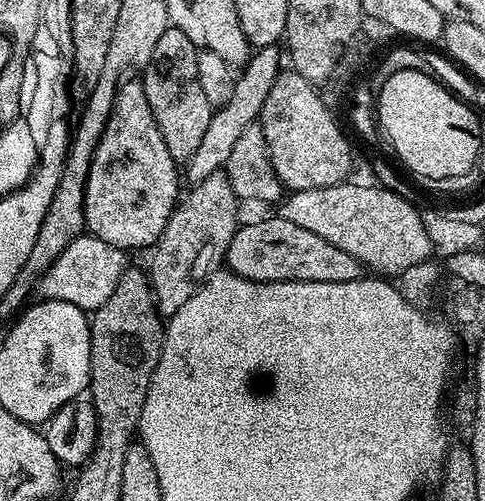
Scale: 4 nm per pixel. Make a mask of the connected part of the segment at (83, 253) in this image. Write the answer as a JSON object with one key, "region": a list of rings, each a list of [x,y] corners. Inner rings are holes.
{"region":[[[83,235],[77,237],[54,260],[52,267],[39,279],[36,293],[44,301],[63,301],[76,307],[93,311],[108,303],[108,295],[116,291],[120,275],[128,268],[127,254],[123,250],[104,243],[99,237]]]}

